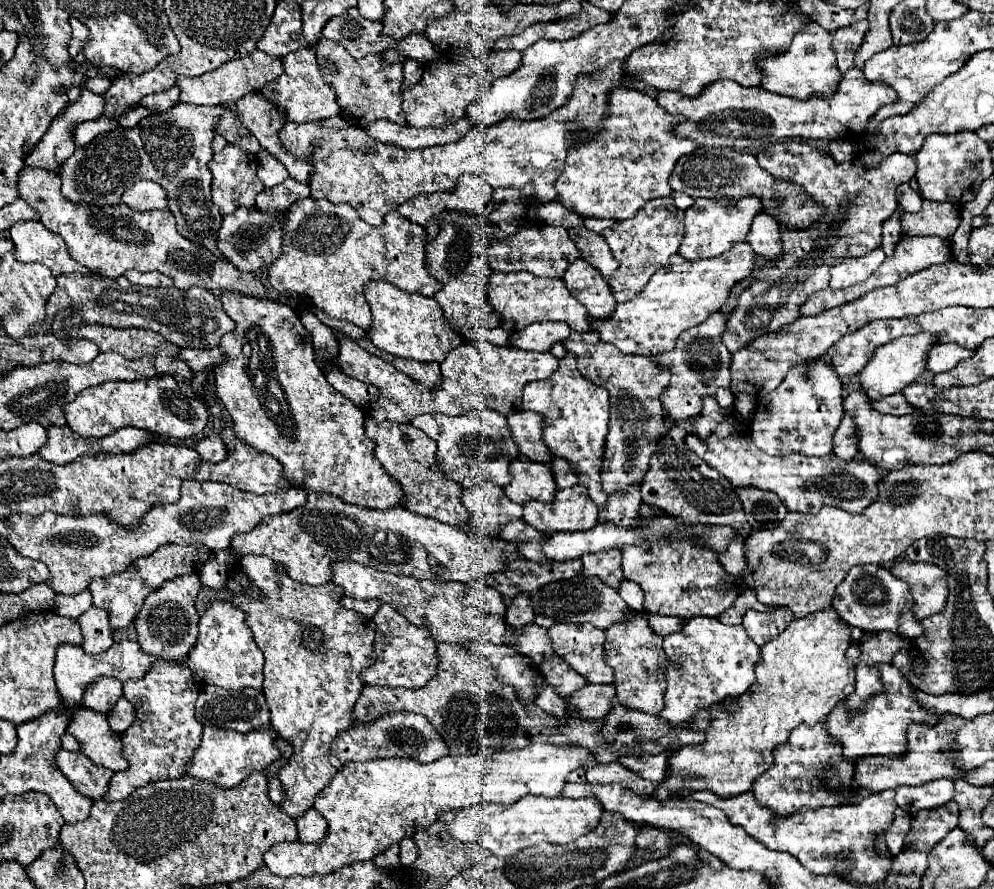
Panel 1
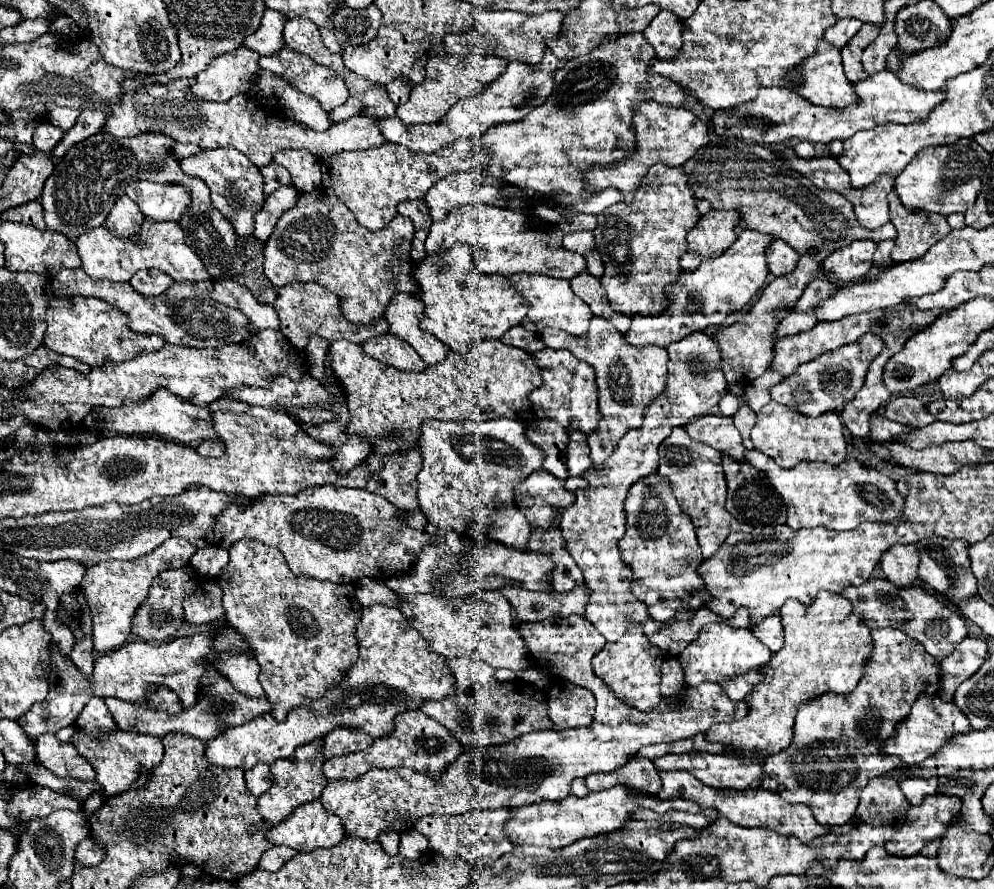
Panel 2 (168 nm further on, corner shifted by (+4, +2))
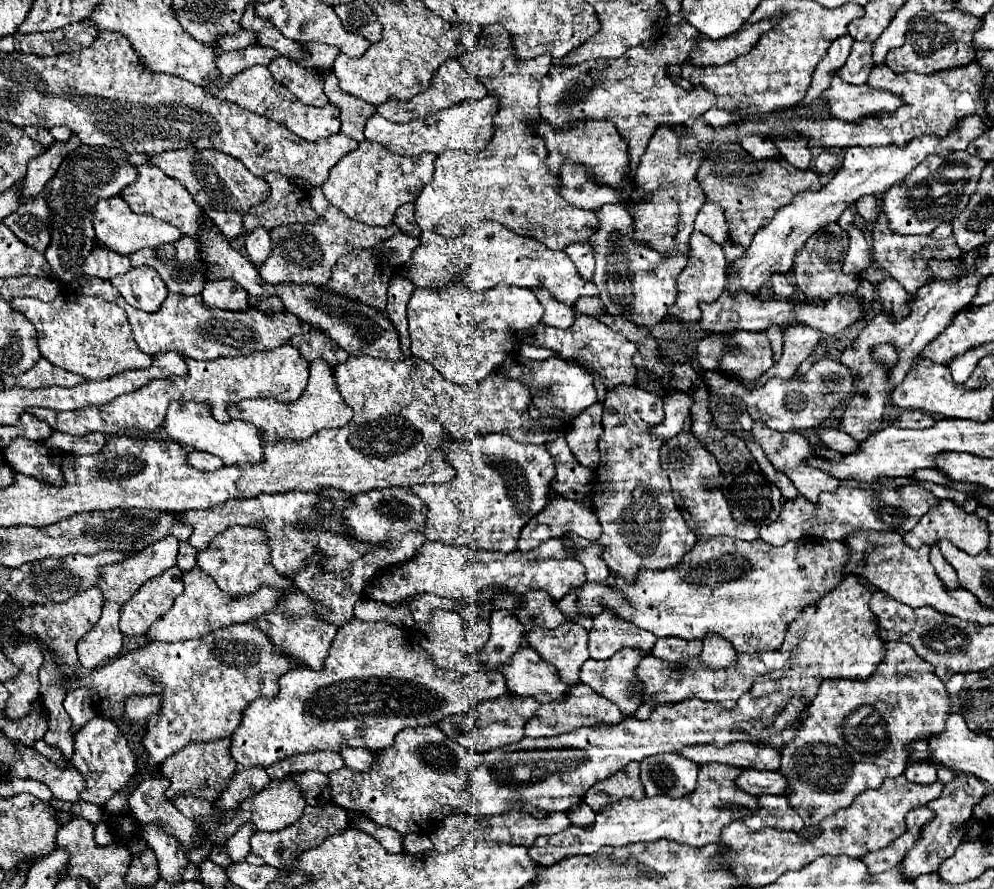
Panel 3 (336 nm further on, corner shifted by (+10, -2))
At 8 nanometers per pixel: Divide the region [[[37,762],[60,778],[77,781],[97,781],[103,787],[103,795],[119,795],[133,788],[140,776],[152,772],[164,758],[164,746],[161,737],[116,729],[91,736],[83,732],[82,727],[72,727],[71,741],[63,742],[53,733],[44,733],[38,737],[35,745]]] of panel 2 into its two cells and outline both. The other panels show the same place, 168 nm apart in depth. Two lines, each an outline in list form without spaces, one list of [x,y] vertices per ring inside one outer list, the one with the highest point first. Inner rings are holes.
[[[72,727],[71,741],[81,757],[89,761],[95,771],[95,780],[103,787],[103,795],[119,795],[133,788],[140,776],[152,772],[164,758],[164,746],[161,737],[152,737],[150,734],[140,734],[116,729],[111,732],[101,732],[91,736],[83,732],[82,727]]]
[[[55,734],[40,735],[35,751],[37,762],[57,777],[76,779],[81,783],[95,781],[95,771],[89,761],[81,757],[72,743],[59,741]]]

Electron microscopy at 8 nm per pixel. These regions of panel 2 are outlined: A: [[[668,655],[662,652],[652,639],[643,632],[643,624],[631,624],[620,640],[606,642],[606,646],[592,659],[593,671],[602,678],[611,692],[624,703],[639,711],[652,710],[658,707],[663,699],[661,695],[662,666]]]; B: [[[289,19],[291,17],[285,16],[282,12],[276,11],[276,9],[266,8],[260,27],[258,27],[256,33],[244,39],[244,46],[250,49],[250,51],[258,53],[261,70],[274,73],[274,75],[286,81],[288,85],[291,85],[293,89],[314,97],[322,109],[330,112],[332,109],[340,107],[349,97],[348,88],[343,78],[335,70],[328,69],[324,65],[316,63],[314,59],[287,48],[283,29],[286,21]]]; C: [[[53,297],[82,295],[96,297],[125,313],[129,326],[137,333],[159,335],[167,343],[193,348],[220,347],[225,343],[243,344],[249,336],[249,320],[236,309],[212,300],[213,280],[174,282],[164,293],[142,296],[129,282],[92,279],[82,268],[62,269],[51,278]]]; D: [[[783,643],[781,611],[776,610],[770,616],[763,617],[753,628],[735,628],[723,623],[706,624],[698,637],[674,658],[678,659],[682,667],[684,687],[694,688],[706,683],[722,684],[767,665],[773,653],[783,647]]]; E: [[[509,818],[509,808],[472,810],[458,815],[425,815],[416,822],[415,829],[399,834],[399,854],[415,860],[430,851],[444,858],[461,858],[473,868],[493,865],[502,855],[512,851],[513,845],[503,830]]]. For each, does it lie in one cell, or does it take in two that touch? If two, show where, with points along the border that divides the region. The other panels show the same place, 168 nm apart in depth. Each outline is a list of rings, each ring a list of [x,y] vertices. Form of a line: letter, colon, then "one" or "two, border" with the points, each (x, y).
A: one
B: two, border (286, 48), (279, 49), (273, 54), (260, 56)
C: one
D: two, border (749, 628), (760, 641), (772, 653)
E: two, border (415, 830), (418, 830), (425, 836), (430, 850)

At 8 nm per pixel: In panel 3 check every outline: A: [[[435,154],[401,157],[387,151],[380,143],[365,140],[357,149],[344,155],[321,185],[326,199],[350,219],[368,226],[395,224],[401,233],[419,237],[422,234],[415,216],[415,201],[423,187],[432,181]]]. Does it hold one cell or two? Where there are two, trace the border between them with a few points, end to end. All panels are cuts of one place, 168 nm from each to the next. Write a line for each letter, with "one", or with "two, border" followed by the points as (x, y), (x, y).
A: two, border (414, 203), (405, 202), (395, 212), (392, 220), (393, 223)

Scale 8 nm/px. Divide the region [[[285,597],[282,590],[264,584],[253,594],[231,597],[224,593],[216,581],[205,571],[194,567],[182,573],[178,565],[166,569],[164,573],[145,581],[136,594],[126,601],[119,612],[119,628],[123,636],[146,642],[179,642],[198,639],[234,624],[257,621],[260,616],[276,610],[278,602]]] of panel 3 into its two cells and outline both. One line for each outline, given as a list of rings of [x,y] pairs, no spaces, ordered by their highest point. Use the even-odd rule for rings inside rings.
[[[178,565],[145,581],[136,594],[126,601],[119,612],[119,628],[123,636],[142,639],[148,627],[160,619],[184,592],[182,571]]]
[[[198,567],[183,573],[182,583],[184,584],[184,592],[176,597],[172,607],[160,619],[148,627],[142,636],[144,641],[179,642],[180,640],[192,640],[222,627],[229,627],[234,624],[251,624],[265,613],[276,610],[278,602],[285,597],[284,591],[268,587],[266,584],[261,585],[260,590],[253,594],[246,594],[241,597],[228,596],[218,587],[216,581]]]

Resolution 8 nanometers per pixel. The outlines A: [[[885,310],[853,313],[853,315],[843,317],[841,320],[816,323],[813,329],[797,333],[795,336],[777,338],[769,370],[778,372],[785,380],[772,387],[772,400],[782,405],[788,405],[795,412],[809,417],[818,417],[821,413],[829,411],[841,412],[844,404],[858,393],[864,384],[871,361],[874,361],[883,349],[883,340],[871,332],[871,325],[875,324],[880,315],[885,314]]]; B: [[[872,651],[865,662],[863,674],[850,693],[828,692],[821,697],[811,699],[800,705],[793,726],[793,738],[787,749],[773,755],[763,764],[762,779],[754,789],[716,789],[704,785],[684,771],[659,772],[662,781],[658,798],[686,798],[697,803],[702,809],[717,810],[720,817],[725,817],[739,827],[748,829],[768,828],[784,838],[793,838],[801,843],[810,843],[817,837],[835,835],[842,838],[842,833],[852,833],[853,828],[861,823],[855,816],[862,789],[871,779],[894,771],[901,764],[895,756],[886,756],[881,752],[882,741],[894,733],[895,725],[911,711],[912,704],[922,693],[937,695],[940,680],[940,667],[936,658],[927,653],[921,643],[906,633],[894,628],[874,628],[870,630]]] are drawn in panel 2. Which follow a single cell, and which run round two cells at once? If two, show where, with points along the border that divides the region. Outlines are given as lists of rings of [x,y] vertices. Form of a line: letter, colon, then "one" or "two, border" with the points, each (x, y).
A: two, border (870, 332), (865, 332), (852, 342), (822, 352), (803, 362), (785, 378)
B: two, border (759, 787), (766, 788), (787, 801), (803, 803), (822, 824), (842, 824), (855, 817)

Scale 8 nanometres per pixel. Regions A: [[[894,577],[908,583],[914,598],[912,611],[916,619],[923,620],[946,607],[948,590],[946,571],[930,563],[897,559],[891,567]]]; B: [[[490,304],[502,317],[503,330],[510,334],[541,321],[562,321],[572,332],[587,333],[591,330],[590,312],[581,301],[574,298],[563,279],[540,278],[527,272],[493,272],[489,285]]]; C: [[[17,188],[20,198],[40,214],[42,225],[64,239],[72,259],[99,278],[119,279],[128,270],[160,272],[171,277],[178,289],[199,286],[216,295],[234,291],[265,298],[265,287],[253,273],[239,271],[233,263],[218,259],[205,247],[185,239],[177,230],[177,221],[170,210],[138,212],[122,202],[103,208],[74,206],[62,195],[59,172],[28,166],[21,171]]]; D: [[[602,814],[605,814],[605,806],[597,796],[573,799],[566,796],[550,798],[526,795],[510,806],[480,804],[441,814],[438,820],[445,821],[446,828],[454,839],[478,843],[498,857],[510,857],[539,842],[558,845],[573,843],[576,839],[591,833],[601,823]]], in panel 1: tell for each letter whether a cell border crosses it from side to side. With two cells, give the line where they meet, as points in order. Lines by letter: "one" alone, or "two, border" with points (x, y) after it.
A: one
B: one
C: one
D: one

